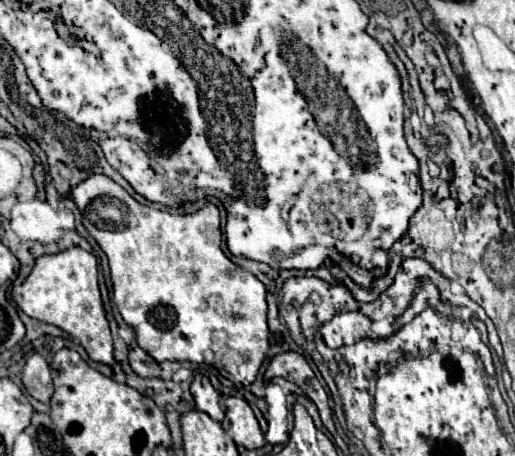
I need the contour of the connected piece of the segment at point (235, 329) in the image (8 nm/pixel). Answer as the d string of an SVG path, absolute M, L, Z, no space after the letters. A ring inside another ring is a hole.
M93 173L73 185L69 195L83 215L83 227L109 257L113 299L123 321L133 327L139 347L155 361L207 363L233 383L253 383L269 351L267 289L255 275L237 267L221 251L219 209L207 203L195 213L175 217L167 211L141 205L121 185L101 173Z

